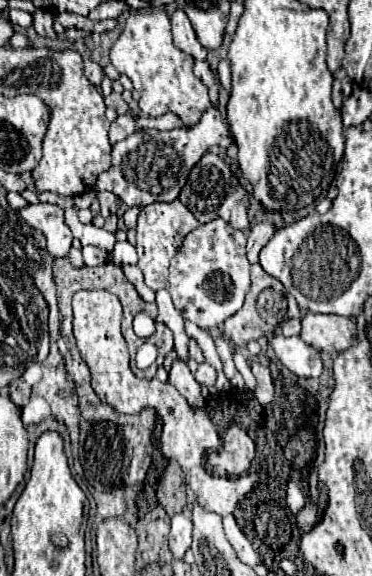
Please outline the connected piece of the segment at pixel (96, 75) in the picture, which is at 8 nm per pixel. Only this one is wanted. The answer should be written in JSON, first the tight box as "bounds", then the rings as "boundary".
{"bounds":[85,61,103,87],"boundary":[[[85,61],[85,75],[95,87],[99,87],[101,81],[103,81],[103,69],[93,61]]]}

